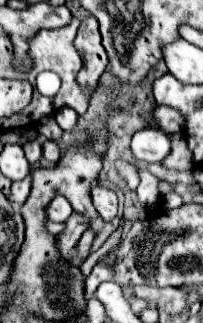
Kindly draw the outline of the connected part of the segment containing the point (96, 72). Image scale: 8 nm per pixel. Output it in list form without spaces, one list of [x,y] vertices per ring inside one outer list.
[[[88,16],[86,20],[82,20],[82,24],[78,28],[78,36],[74,40],[74,46],[84,60],[84,66],[82,66],[80,76],[78,76],[80,82],[86,86],[96,86],[102,72],[108,66],[108,54],[102,46],[98,22],[94,16]]]

